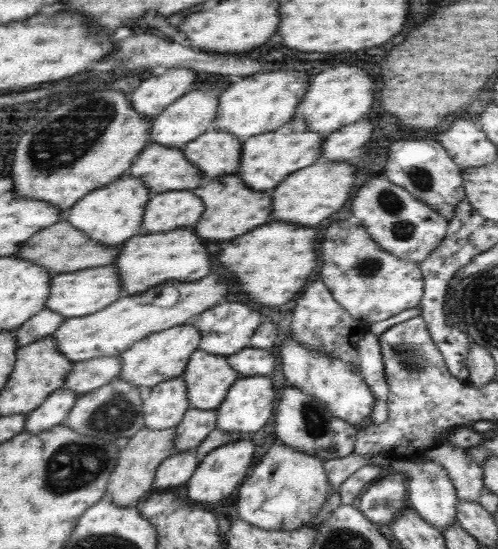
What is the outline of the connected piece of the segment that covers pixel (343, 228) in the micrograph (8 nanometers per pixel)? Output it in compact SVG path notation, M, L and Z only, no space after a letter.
M355 221L334 222L334 226L326 226L322 230L322 242L320 242L320 272L317 273L330 291L332 298L358 322L380 322L386 320L394 314L406 310L406 308L418 308L419 300L423 293L422 275L419 266L415 262L408 262L401 258L396 258L393 254L388 254L382 250L370 237L369 234Z

